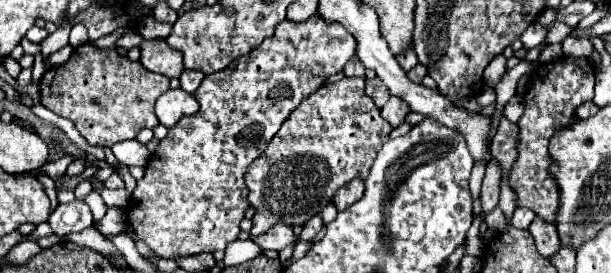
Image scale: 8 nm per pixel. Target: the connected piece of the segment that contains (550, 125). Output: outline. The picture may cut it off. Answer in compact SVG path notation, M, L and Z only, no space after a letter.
M564 56L562 62L554 60L536 68L536 72L532 72L532 80L534 84L528 90L528 96L524 98L526 110L518 122L518 158L510 168L508 186L516 192L518 206L534 210L536 216L546 222L554 222L558 210L558 188L554 188L554 182L550 182L546 172L548 140L558 128L574 122L576 106L593 99L594 74L593 71L589 72L586 58Z

